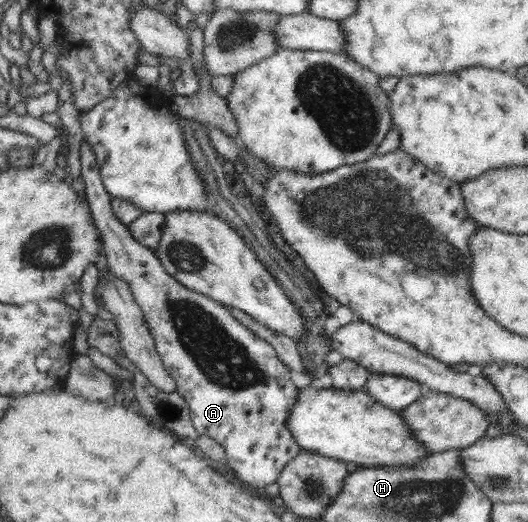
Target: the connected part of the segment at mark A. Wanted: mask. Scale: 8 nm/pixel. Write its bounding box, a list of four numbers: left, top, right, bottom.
[80,140,302,490]

